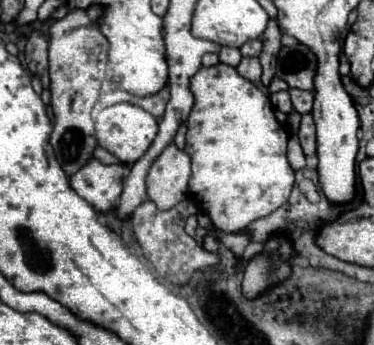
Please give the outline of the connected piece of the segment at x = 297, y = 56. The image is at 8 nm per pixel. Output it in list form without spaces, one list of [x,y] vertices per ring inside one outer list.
[[[284,45],[278,55],[276,75],[290,87],[314,91],[316,67],[316,55],[306,45]]]

